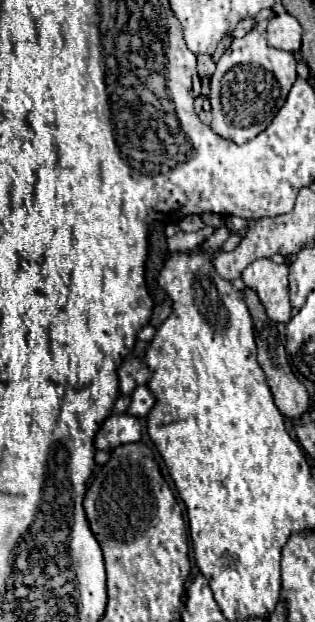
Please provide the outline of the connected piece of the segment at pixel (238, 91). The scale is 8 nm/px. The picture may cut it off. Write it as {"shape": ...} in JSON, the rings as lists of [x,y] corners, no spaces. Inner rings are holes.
{"shape":[[[256,28],[246,36],[232,40],[232,46],[216,64],[210,86],[212,124],[210,128],[224,140],[244,144],[258,136],[274,120],[278,110],[284,106],[286,96],[296,82],[296,60],[290,52],[270,48],[266,36]]]}

